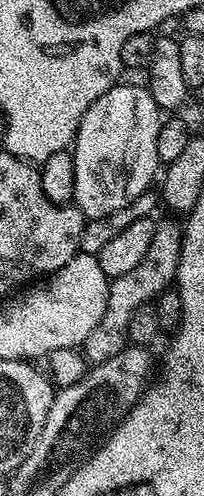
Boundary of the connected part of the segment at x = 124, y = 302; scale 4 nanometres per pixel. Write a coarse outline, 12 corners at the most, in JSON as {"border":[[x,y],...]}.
{"border":[[161,218],[137,267],[109,282],[82,345],[89,364],[129,346],[130,317],[175,284],[182,227]]}

